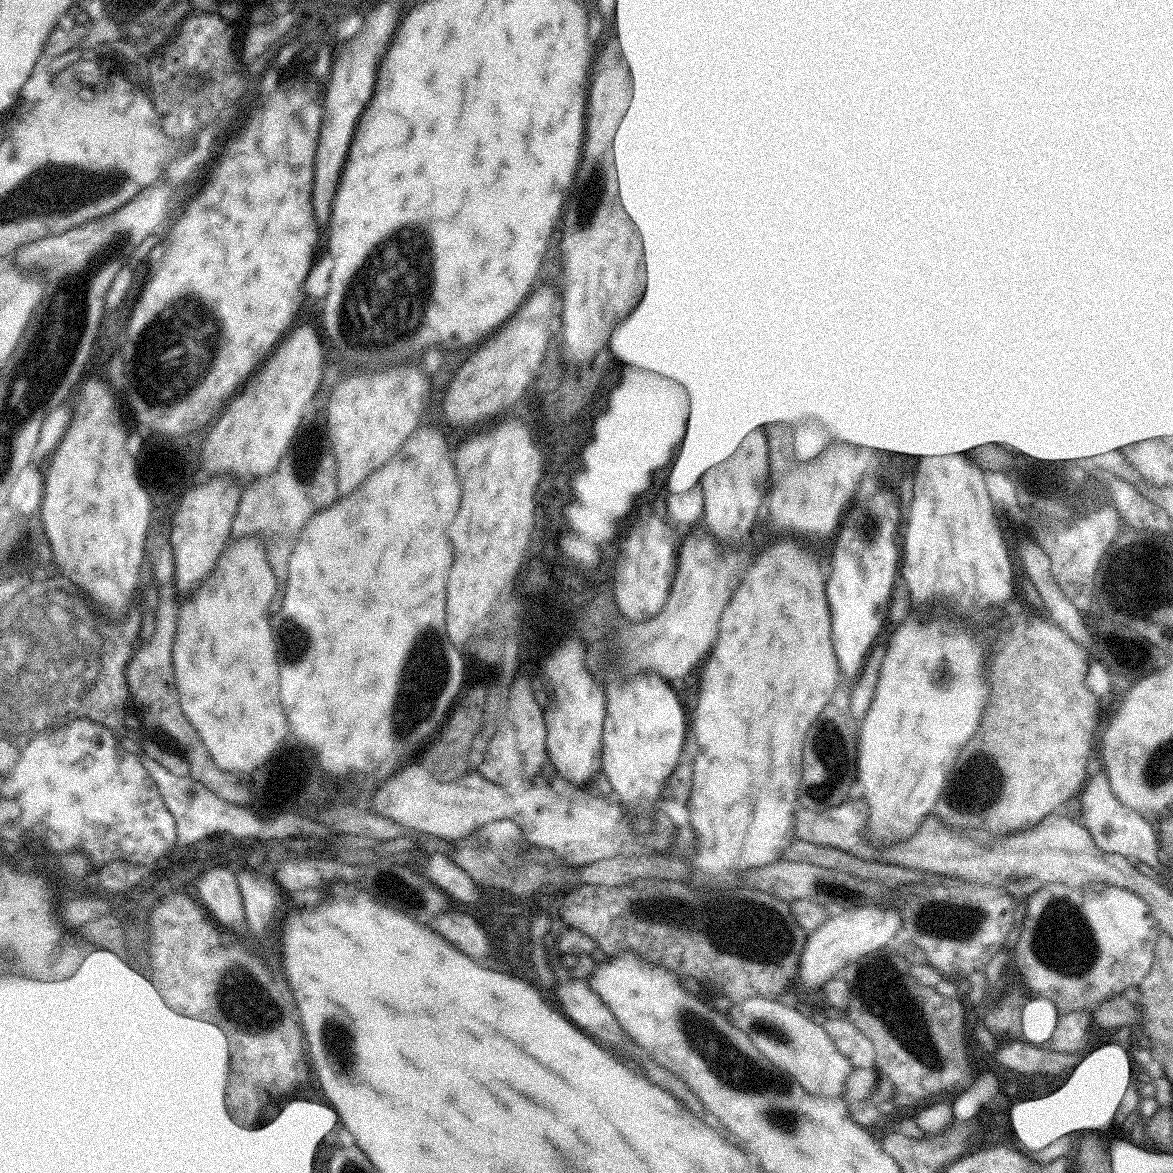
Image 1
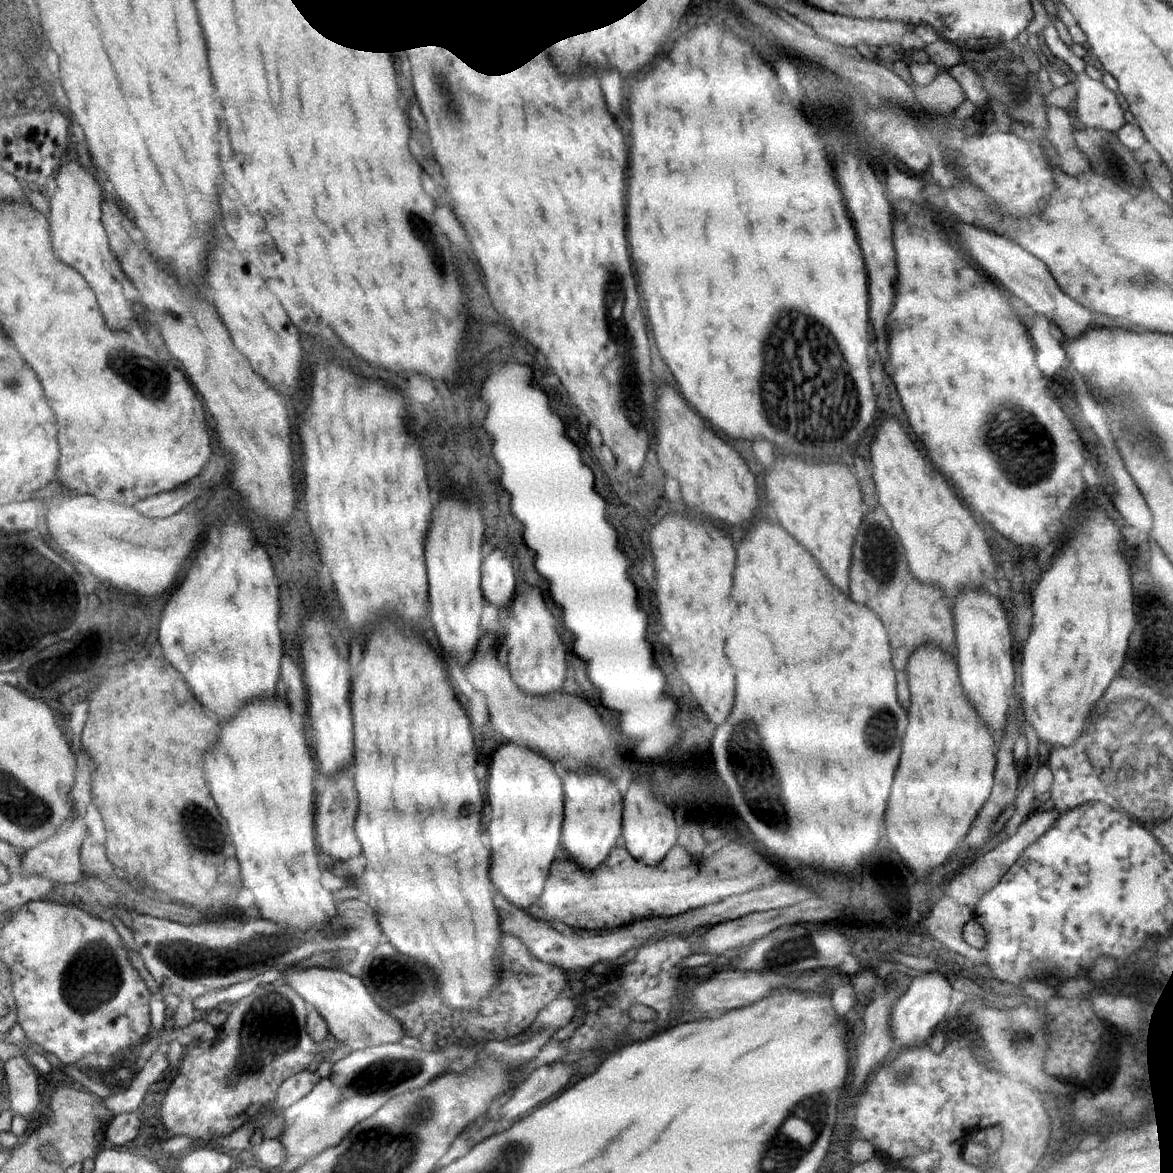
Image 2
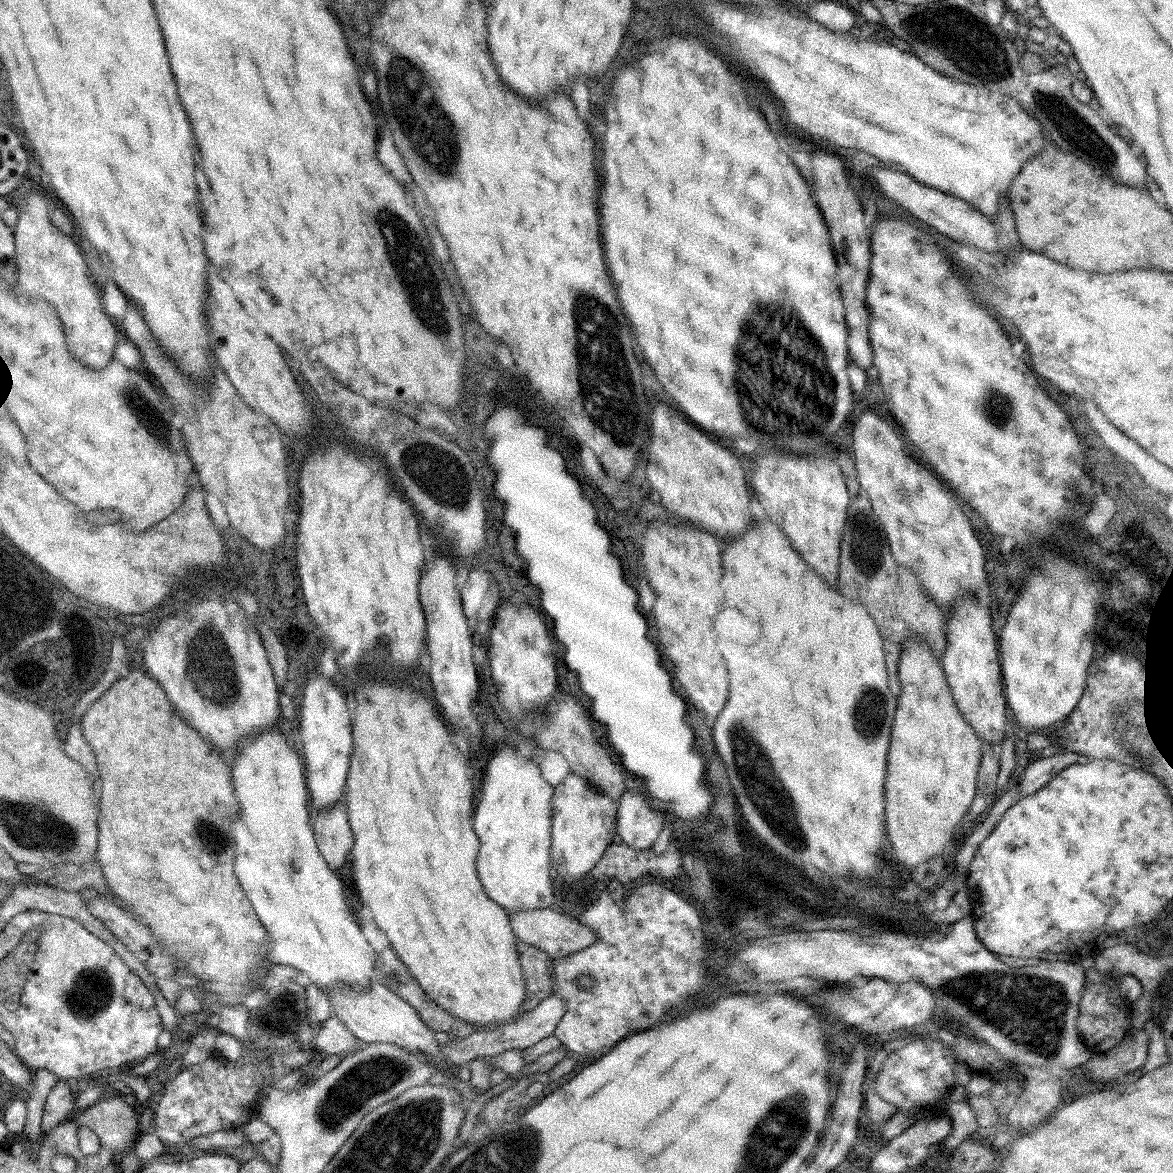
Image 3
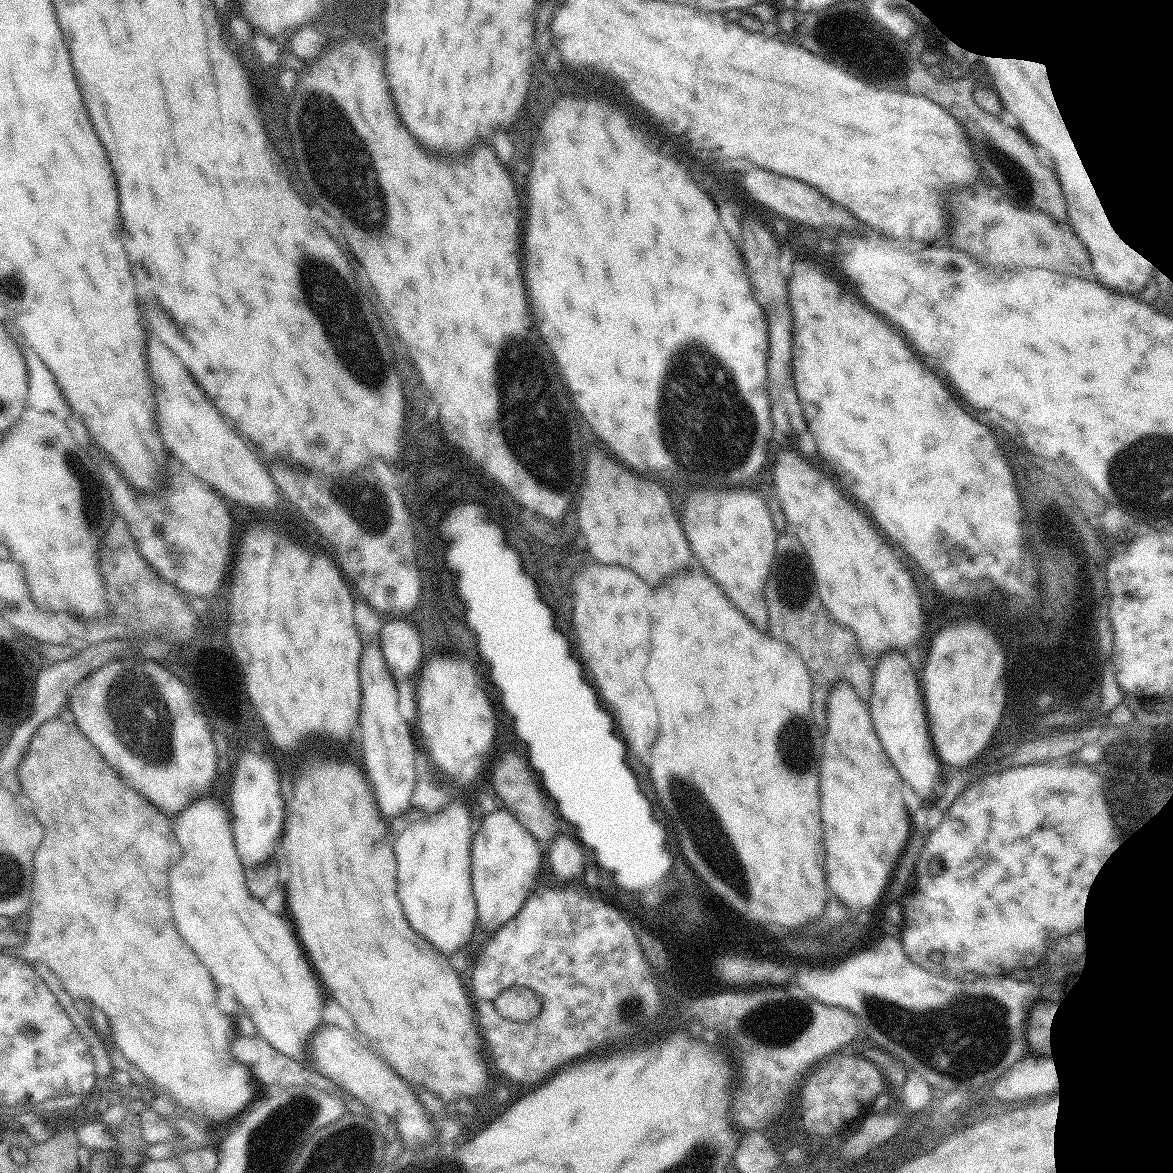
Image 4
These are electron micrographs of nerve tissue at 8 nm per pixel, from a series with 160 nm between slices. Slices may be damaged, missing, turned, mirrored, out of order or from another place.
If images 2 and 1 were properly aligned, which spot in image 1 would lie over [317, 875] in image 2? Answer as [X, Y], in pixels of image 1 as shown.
[844, 832]

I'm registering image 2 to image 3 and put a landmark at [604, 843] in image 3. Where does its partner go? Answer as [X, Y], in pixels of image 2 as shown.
[612, 862]

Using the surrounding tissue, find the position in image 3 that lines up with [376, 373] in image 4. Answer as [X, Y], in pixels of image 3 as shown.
[465, 349]

